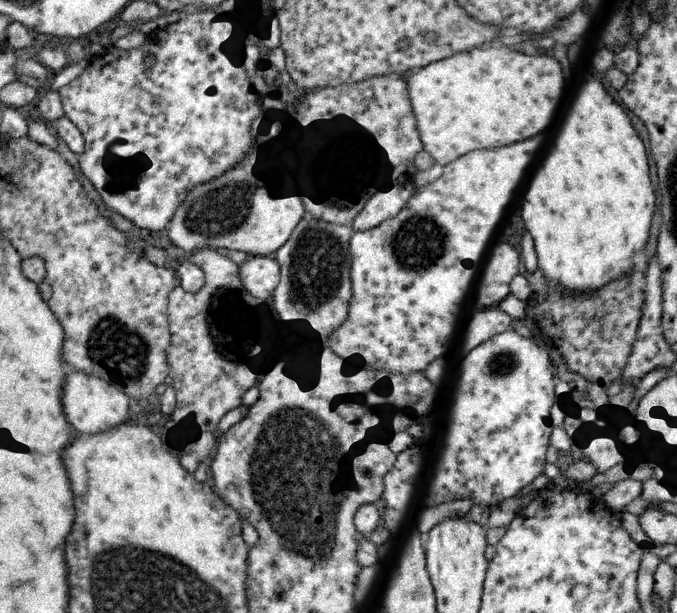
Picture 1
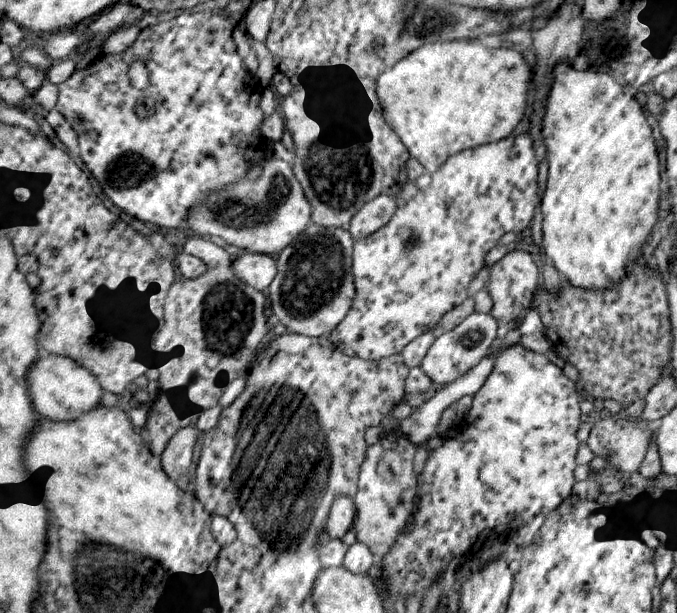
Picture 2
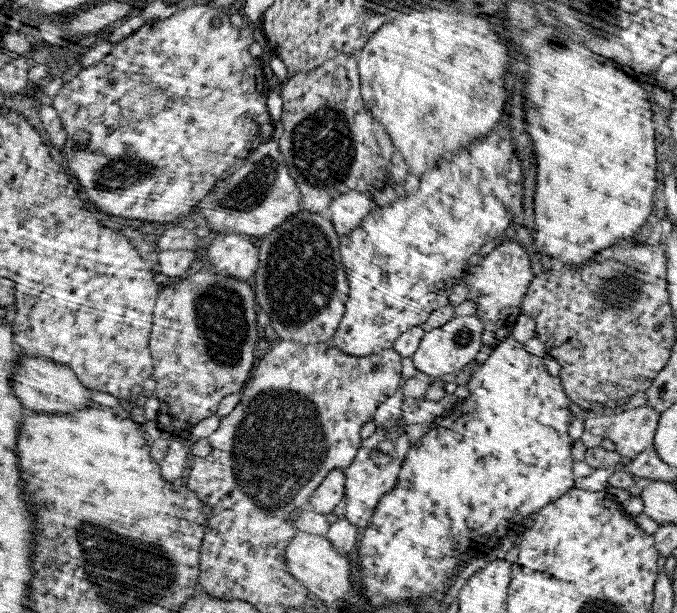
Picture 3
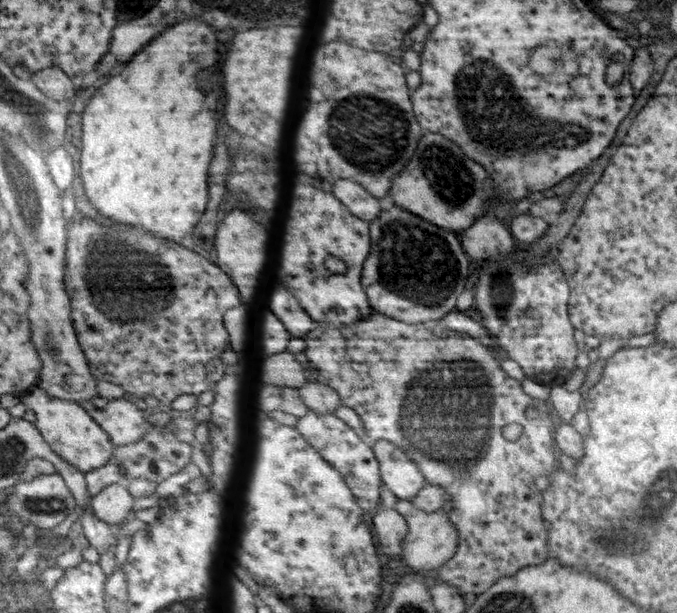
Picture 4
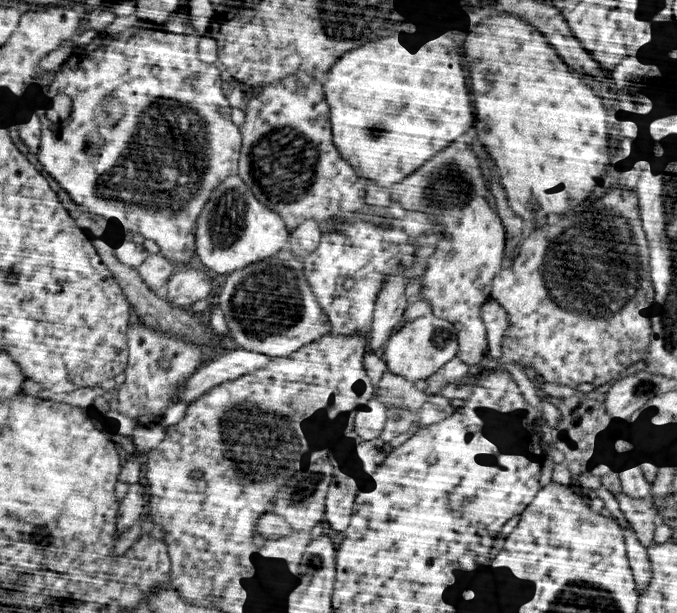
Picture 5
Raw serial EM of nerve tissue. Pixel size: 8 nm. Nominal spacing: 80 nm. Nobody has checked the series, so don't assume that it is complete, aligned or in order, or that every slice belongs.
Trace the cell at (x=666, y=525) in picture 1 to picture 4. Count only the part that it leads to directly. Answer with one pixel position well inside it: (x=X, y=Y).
(x=112, y=505)

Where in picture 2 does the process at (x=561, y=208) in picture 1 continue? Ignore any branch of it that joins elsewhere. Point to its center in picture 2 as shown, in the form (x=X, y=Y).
(x=598, y=200)

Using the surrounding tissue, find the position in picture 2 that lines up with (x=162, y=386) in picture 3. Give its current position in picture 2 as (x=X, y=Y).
(x=159, y=375)

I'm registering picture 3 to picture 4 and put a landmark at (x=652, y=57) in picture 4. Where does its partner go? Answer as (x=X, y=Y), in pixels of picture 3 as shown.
(x=46, y=107)

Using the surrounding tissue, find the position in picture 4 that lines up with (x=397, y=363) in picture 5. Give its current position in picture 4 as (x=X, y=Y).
(x=278, y=343)

